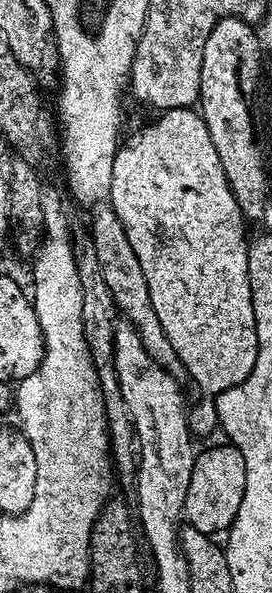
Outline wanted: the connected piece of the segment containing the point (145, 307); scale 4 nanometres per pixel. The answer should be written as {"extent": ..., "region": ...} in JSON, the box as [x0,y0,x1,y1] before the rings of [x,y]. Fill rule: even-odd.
{"extent":[90,204,186,380],"region":[[[101,204],[91,211],[92,226],[90,233],[94,240],[94,248],[98,252],[98,264],[102,267],[102,277],[110,288],[110,296],[114,300],[117,311],[123,321],[136,329],[146,352],[162,368],[166,368],[177,380],[185,377],[186,371],[182,360],[166,340],[166,332],[162,332],[162,324],[158,324],[158,316],[154,316],[154,304],[150,304],[150,288],[146,288],[146,276],[142,272],[142,264],[138,264],[138,256],[134,256],[134,248],[130,240],[126,240],[126,228],[122,228],[122,220],[112,211],[111,205]]]}

